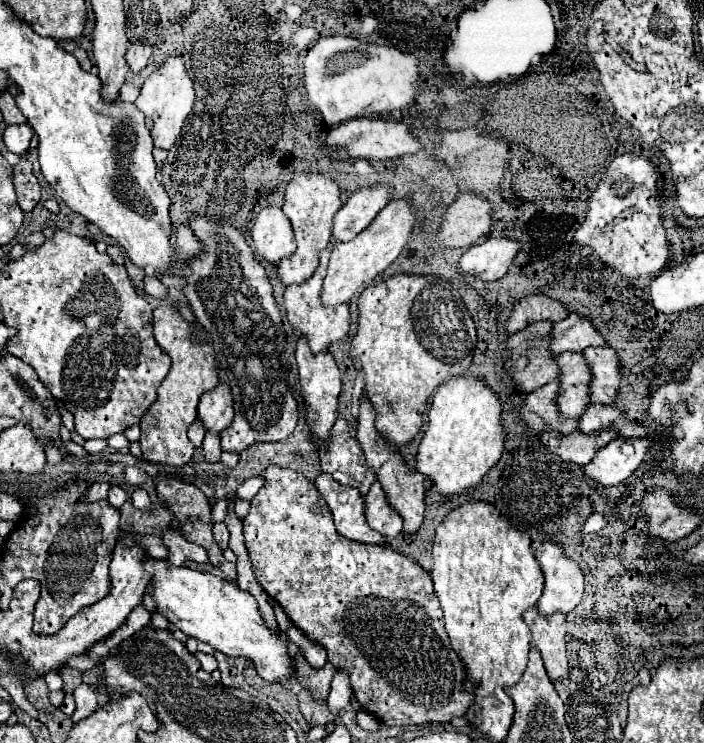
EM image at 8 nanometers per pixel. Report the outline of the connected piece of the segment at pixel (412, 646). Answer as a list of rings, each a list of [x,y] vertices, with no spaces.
[[[268,466],[262,474],[264,478],[264,486],[260,488],[260,492],[250,500],[250,512],[244,518],[244,542],[252,560],[252,570],[256,580],[260,582],[260,586],[268,592],[270,598],[274,598],[288,614],[288,618],[292,620],[292,624],[296,628],[300,628],[310,640],[314,640],[316,644],[324,646],[328,652],[328,662],[336,668],[348,674],[350,678],[350,686],[354,690],[356,700],[360,702],[360,706],[364,708],[364,712],[372,714],[378,722],[386,724],[386,726],[410,726],[410,724],[428,724],[428,722],[450,722],[456,716],[464,716],[470,702],[474,700],[472,692],[464,690],[464,668],[460,664],[460,658],[456,656],[456,652],[450,646],[448,634],[444,630],[444,620],[442,620],[442,608],[438,604],[438,596],[434,594],[432,588],[432,578],[428,572],[424,572],[418,564],[414,564],[410,558],[394,552],[388,546],[374,546],[374,544],[360,544],[354,540],[348,540],[344,536],[340,536],[334,528],[332,522],[332,514],[326,506],[326,502],[322,500],[322,496],[318,496],[316,488],[312,482],[308,482],[300,472],[296,470],[288,470],[288,468],[280,468],[280,466]]]

